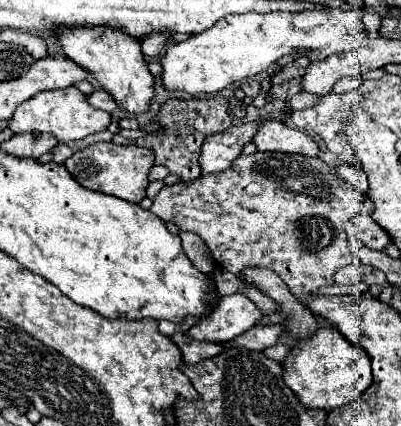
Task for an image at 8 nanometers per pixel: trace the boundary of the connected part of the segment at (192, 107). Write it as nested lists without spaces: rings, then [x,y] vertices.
[[[211,95],[211,97],[199,97],[199,99],[171,99],[167,101],[159,115],[155,117],[157,123],[161,123],[161,133],[163,135],[147,135],[143,139],[125,139],[121,135],[113,137],[115,145],[151,145],[153,153],[155,153],[155,165],[163,165],[169,169],[169,173],[175,173],[183,183],[195,181],[201,175],[201,167],[199,167],[199,153],[201,153],[201,145],[209,135],[215,135],[219,131],[229,129],[231,123],[231,115],[229,115],[229,101],[225,97],[219,95]]]

